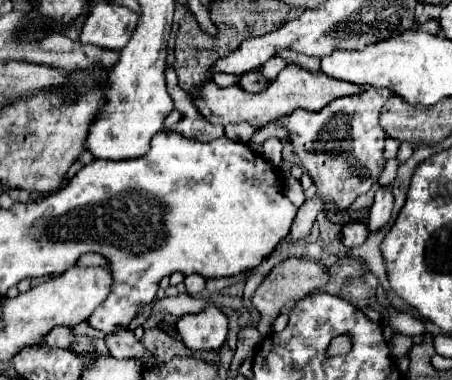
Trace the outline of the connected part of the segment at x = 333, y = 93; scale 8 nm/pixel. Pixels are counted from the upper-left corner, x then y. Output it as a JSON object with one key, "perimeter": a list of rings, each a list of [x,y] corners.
{"perimeter":[[[286,65],[286,69],[280,71],[278,77],[272,83],[268,83],[268,87],[262,89],[260,93],[248,93],[248,91],[240,89],[238,85],[220,89],[212,81],[212,83],[202,87],[202,99],[194,97],[194,101],[196,101],[198,111],[216,125],[248,121],[256,127],[264,127],[266,123],[270,123],[270,121],[274,121],[282,115],[288,115],[298,107],[308,109],[308,111],[320,111],[330,101],[334,101],[338,97],[344,97],[344,95],[362,93],[364,89],[368,89],[368,87],[348,83],[348,81],[340,81],[340,79],[334,79],[334,77],[326,77],[324,73],[312,73],[312,71],[304,69],[302,65]]]}

